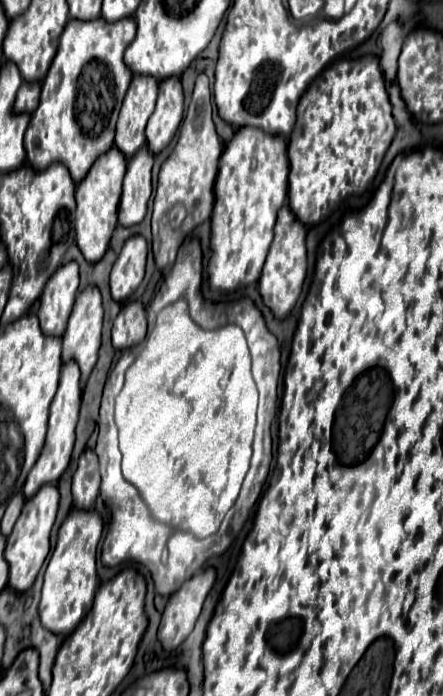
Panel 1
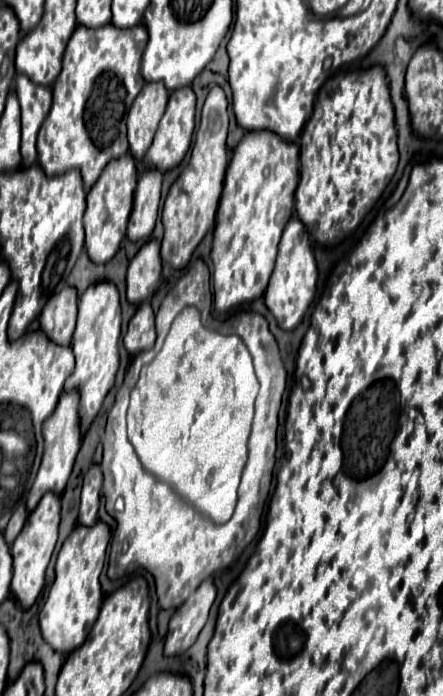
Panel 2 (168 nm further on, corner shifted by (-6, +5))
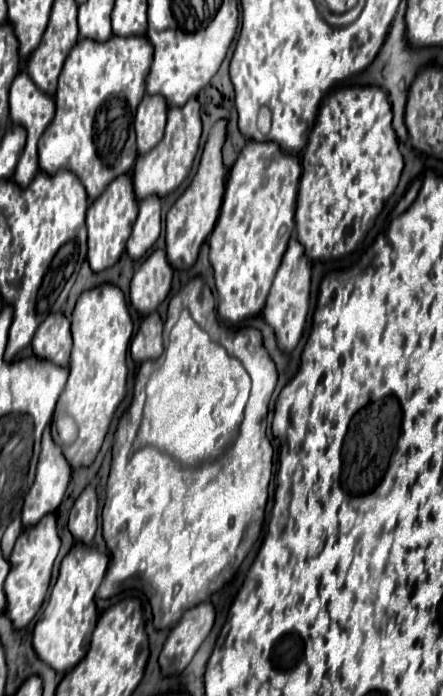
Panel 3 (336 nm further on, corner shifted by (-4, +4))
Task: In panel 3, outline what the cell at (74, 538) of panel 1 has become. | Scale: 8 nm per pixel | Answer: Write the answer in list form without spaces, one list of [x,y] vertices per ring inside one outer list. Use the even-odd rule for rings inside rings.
[[[76,544],[70,550],[70,554],[66,554],[66,558],[62,560],[60,576],[52,588],[42,618],[34,626],[34,640],[32,640],[38,658],[46,660],[46,664],[50,664],[50,668],[54,668],[58,674],[66,674],[88,652],[90,636],[98,622],[94,594],[104,578],[106,566],[108,566],[108,558],[84,544]]]

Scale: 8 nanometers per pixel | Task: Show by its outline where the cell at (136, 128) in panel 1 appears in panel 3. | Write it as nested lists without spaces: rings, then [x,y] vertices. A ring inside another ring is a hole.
[[[144,96],[144,100],[138,106],[136,112],[136,142],[138,142],[138,154],[150,152],[164,136],[166,128],[166,114],[168,104],[162,96]]]

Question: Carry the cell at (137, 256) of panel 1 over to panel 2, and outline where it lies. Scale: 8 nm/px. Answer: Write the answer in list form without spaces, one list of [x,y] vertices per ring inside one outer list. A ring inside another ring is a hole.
[[[156,239],[146,241],[140,251],[132,257],[126,271],[126,297],[130,303],[138,305],[148,299],[160,279],[160,243]]]

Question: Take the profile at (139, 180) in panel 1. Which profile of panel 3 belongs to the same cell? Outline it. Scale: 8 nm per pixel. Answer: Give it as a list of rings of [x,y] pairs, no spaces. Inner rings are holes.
[[[150,196],[140,202],[140,214],[132,228],[132,234],[128,238],[128,256],[132,260],[140,260],[158,240],[162,230],[160,224],[160,200],[156,196]]]

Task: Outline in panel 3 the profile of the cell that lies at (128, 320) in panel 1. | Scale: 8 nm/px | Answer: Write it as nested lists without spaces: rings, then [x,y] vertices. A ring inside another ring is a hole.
[[[154,312],[142,320],[140,330],[134,336],[132,346],[130,346],[130,354],[136,364],[140,364],[144,360],[158,360],[162,356],[162,352],[164,352],[162,326],[164,326],[164,322],[158,316],[158,312]]]

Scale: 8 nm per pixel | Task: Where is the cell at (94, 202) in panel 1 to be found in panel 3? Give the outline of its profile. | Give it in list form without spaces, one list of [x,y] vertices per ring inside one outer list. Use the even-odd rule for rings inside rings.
[[[118,176],[106,190],[104,194],[94,200],[87,210],[86,214],[86,227],[87,227],[87,261],[90,268],[94,272],[102,272],[110,266],[114,266],[124,248],[126,248],[126,240],[132,232],[132,224],[138,216],[138,200],[134,196],[134,188],[132,188],[132,180],[130,176]]]

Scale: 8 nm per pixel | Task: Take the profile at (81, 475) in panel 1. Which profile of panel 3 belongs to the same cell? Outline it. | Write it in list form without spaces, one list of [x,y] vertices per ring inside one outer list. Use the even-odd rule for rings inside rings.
[[[88,486],[70,510],[68,530],[72,532],[76,542],[90,546],[94,540],[96,528],[98,528],[98,498],[96,498],[96,490]]]

